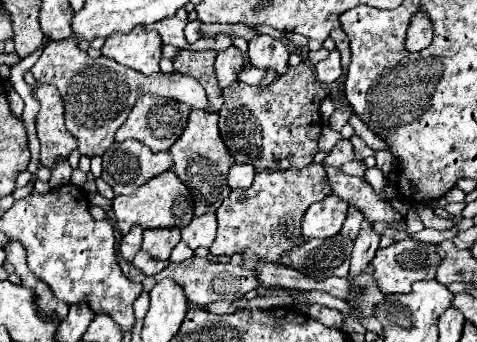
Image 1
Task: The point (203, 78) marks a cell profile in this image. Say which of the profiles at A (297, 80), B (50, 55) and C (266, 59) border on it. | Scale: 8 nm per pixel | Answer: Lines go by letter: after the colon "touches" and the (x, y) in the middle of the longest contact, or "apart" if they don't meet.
A: touches (222, 100)
B: touches (199, 84)
C: apart

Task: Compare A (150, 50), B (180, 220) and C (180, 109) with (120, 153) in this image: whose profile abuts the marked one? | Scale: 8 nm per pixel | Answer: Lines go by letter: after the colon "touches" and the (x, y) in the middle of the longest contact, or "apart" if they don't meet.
A: apart
B: touches (144, 182)
C: touches (143, 144)

